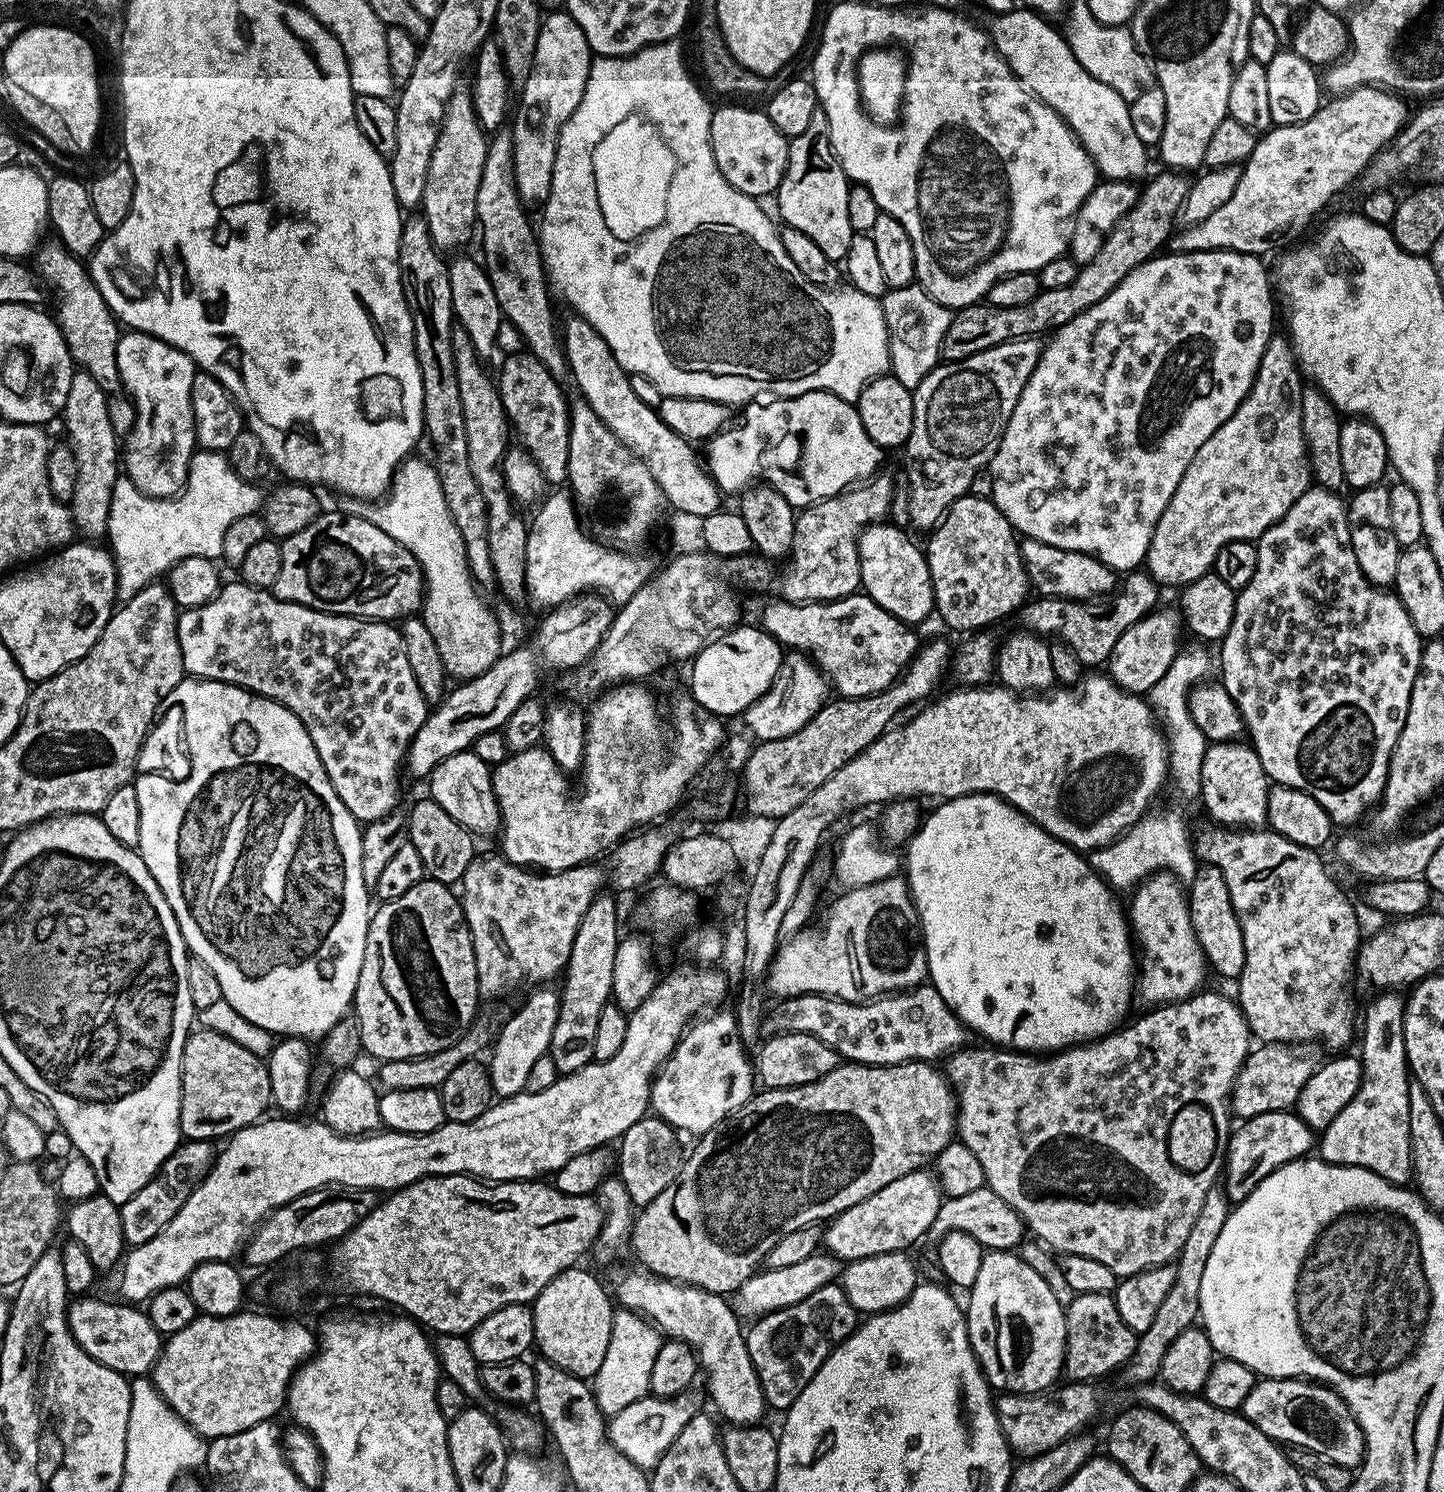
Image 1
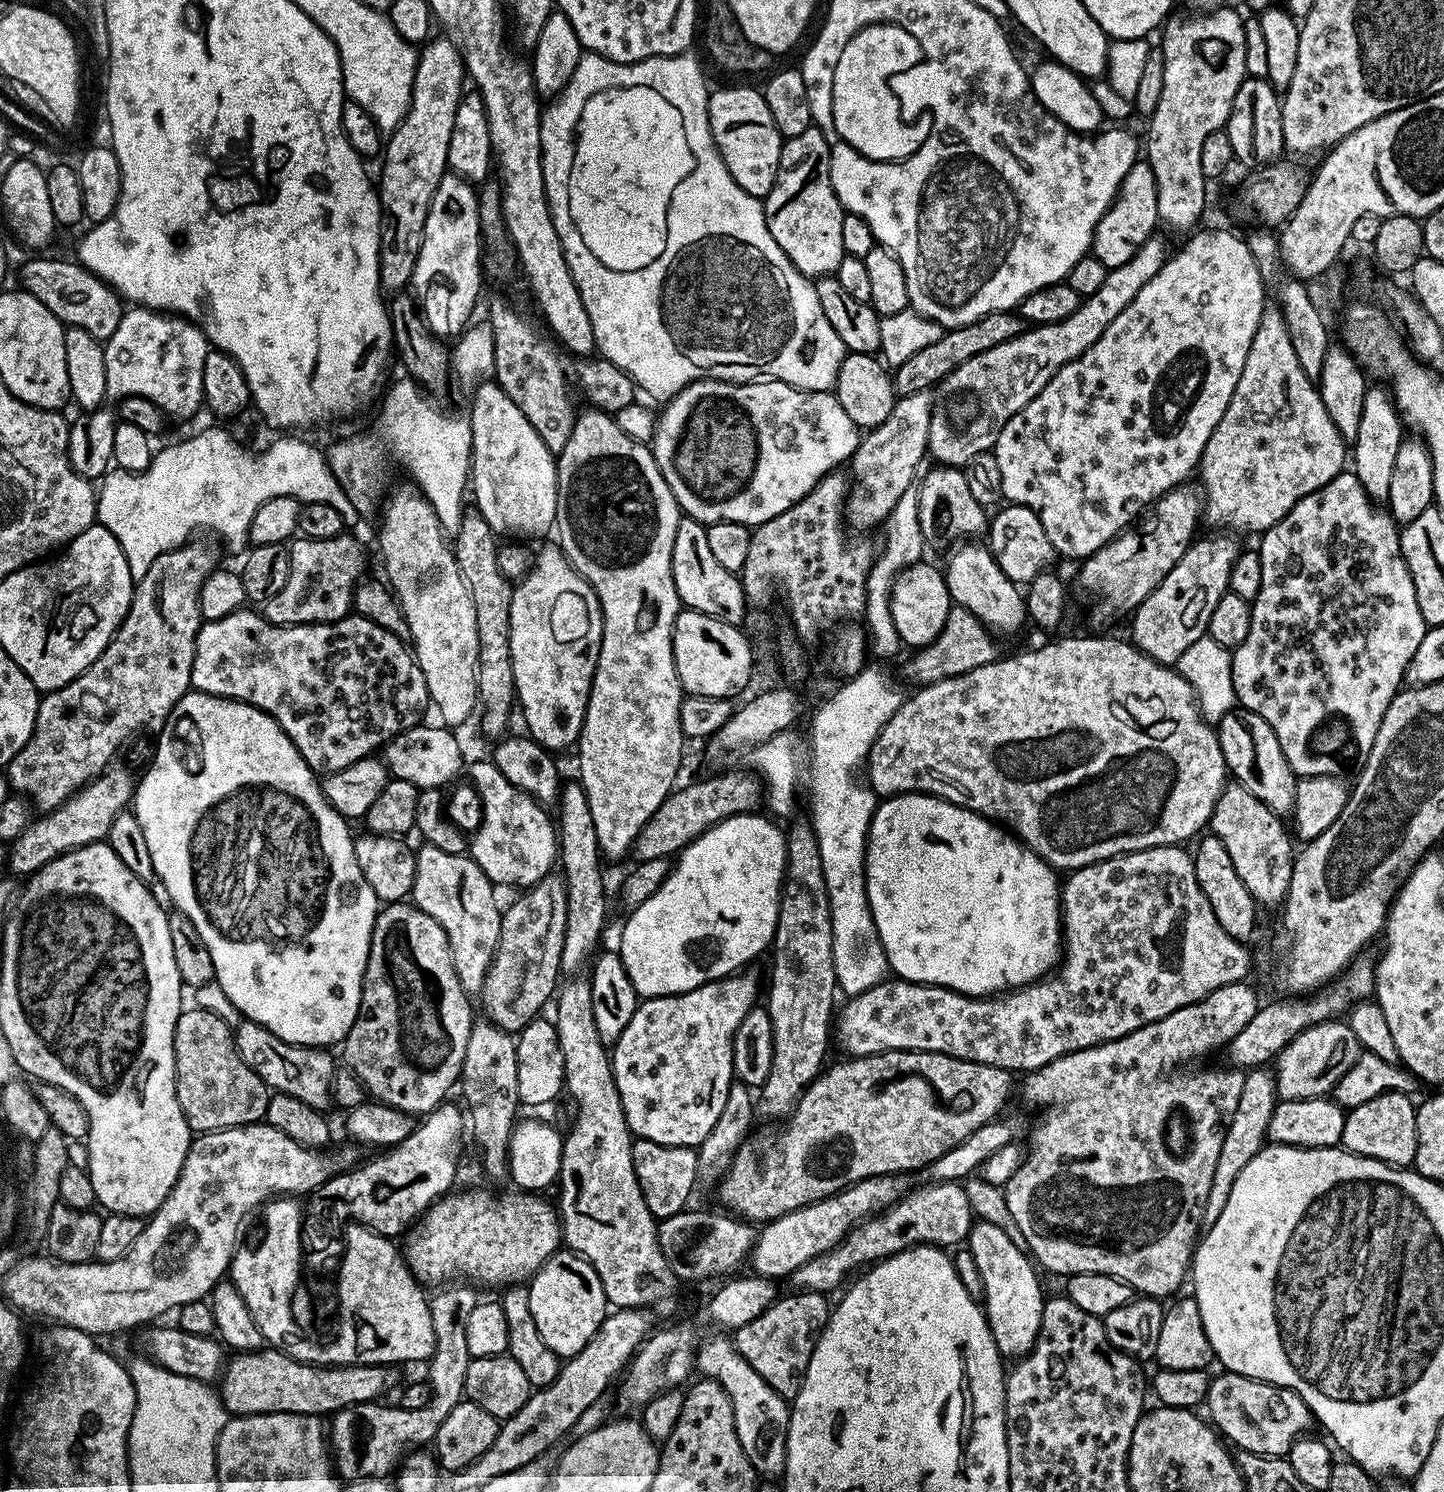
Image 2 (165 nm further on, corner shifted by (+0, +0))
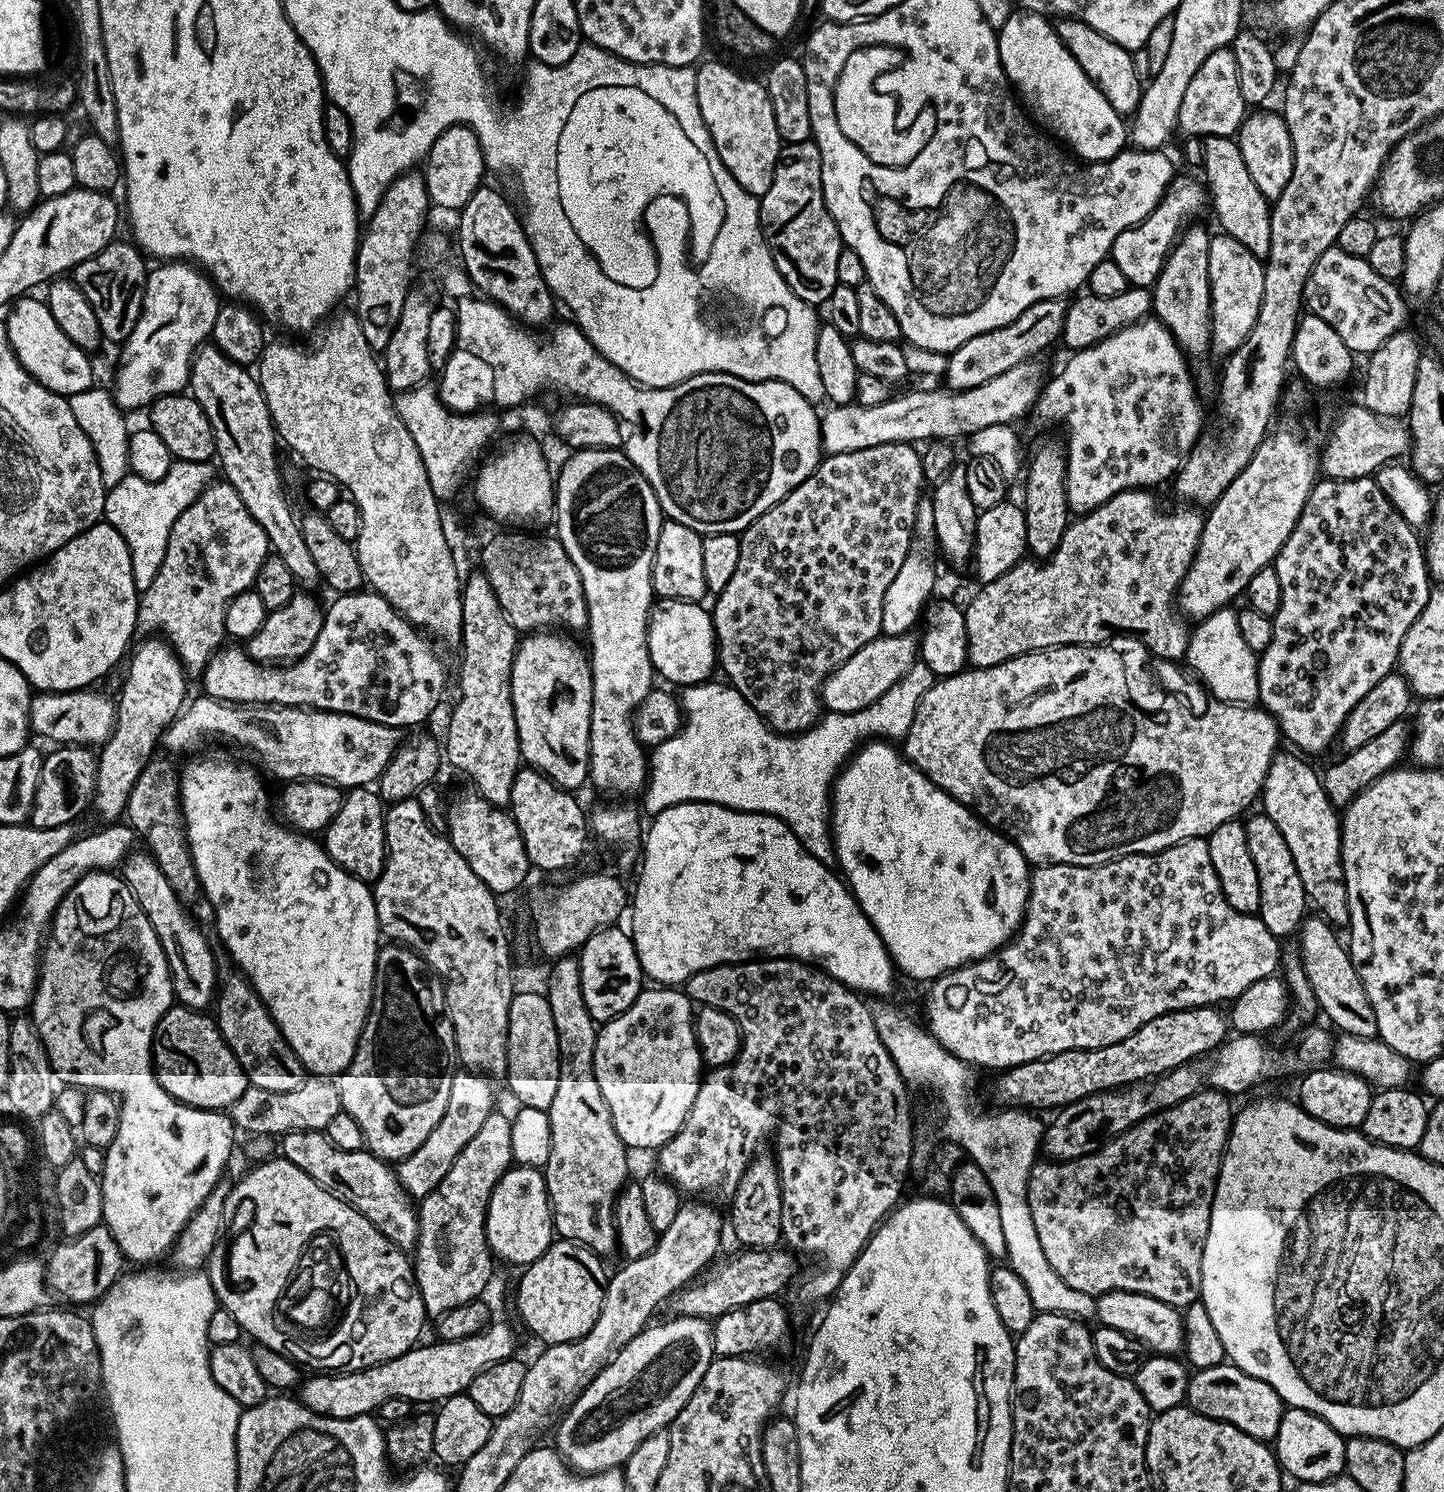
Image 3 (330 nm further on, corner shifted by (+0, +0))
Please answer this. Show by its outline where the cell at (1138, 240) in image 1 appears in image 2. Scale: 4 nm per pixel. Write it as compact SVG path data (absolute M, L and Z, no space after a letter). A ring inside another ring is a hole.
M1015 311L986 314L982 318L978 318L978 322L970 322L966 326L945 330L942 338L938 338L938 342L933 342L923 350L918 350L918 354L906 358L906 362L895 365L894 387L897 397L935 389L955 368L962 366L962 362L966 362L1002 342L1013 340L1014 337L1023 334L1025 330L1026 321Z

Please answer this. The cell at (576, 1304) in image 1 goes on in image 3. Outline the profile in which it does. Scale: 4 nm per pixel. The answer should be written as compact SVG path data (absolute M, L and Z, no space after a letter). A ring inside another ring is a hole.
M557 1239L532 1264L523 1269L520 1285L516 1288L516 1308L524 1319L524 1324L545 1345L565 1344L582 1338L594 1326L598 1310L602 1310L602 1298L606 1287L605 1261L589 1248L573 1244L571 1240Z

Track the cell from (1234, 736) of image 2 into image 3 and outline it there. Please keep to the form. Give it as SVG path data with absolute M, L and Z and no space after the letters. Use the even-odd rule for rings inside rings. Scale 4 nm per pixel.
M1284 750L1277 751L1276 757L1270 762L1270 770L1266 770L1266 778L1264 779L1264 786L1262 789L1262 804L1264 800L1264 808L1262 808L1263 815L1270 818L1270 822L1274 822L1274 826L1278 826L1278 830L1282 830L1282 838L1286 838L1286 847L1289 848L1290 854L1294 857L1294 866L1298 866L1298 878L1302 878L1302 886L1304 887L1304 895L1310 901L1317 913L1323 916L1329 924L1335 926L1337 929L1344 930L1348 928L1348 919L1350 918L1350 910L1348 909L1348 895L1346 894L1346 882L1344 881L1344 867L1340 865L1340 821L1341 817L1338 815L1337 809L1328 801L1328 795L1324 789L1324 782L1319 771L1315 772L1304 759L1301 758L1295 751L1284 752Z

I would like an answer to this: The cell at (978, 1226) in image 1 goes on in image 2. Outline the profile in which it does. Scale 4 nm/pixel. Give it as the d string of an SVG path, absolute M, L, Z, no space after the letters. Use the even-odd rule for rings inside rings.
M932 1182L929 1185L929 1188L913 1187L892 1207L851 1228L838 1246L818 1258L812 1258L806 1266L798 1266L790 1277L793 1289L832 1294L855 1268L871 1266L908 1248L931 1244L948 1250L951 1244L963 1245L972 1233L974 1223L974 1213L963 1183Z

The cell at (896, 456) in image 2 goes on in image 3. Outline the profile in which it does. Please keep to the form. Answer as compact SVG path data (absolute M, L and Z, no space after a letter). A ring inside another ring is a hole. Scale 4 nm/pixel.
M1058 298L1039 300L1034 306L1022 310L1022 314L1018 314L1018 318L1014 318L1014 322L990 330L986 334L978 334L974 338L970 338L970 342L962 342L962 346L958 346L948 356L948 368L943 374L943 379L948 380L947 387L953 392L970 390L974 386L982 386L982 382L990 382L990 378L998 378L998 374L1006 374L1006 370L1025 363L1029 358L1036 358L1040 351L1059 339L1066 308L1067 305Z

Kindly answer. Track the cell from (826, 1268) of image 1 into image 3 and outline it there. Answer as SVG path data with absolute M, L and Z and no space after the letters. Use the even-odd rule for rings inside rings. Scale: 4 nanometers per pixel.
M677 1316L665 1324L649 1323L629 1344L624 1345L609 1359L603 1368L589 1380L571 1408L560 1417L554 1428L554 1447L568 1463L569 1468L586 1472L611 1472L619 1469L650 1438L650 1434L667 1429L686 1406L690 1394L700 1387L706 1370L712 1365L712 1324L702 1318Z

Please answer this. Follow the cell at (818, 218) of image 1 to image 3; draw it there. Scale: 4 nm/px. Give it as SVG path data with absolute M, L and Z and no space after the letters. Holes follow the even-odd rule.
M813 139L797 144L784 144L780 153L780 161L774 170L774 182L770 182L770 190L759 197L760 226L764 229L764 241L772 252L774 262L782 274L782 278L802 298L802 302L813 306L827 305L830 294L838 282L838 254L842 247L840 231L830 218L828 207L824 201L822 186L822 166L820 151Z

